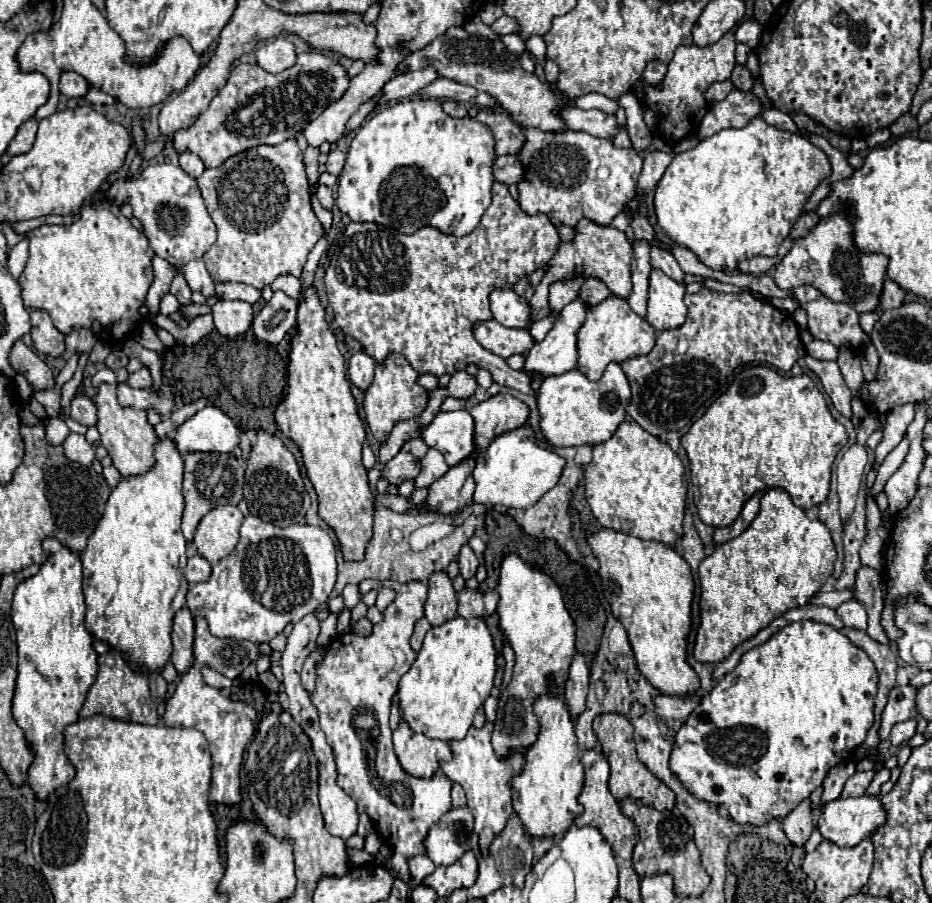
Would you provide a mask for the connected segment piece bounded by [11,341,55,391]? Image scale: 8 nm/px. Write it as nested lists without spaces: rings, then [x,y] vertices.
[[[17,341],[15,349],[11,349],[11,365],[15,367],[17,373],[21,373],[31,383],[35,391],[45,391],[55,387],[53,371],[23,341]]]

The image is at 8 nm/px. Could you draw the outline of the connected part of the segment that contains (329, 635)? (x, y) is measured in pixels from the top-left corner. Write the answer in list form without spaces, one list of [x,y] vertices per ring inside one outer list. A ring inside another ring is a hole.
[[[331,613],[331,615],[321,623],[321,633],[319,633],[319,637],[317,637],[317,647],[327,647],[327,645],[337,637],[337,631],[335,631],[337,619],[339,619],[339,613]]]

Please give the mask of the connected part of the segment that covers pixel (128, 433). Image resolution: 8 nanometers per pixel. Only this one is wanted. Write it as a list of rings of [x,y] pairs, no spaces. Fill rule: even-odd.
[[[103,383],[99,387],[99,393],[95,395],[95,405],[97,405],[97,429],[101,433],[101,445],[109,451],[109,457],[113,459],[113,467],[121,473],[121,477],[131,477],[131,475],[143,475],[155,465],[155,443],[157,443],[157,433],[153,425],[147,421],[145,411],[137,411],[133,407],[121,407],[115,397],[115,385]]]

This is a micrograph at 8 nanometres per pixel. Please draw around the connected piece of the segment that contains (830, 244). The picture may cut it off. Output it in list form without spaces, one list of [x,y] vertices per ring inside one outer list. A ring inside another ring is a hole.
[[[833,213],[821,219],[807,237],[795,241],[789,255],[785,255],[775,267],[773,279],[787,291],[799,285],[811,285],[831,301],[841,301],[851,305],[857,313],[867,313],[879,307],[885,269],[887,257],[879,253],[861,253],[853,243],[849,219],[843,213]]]

